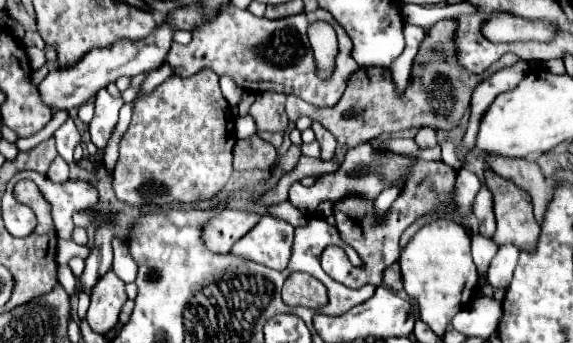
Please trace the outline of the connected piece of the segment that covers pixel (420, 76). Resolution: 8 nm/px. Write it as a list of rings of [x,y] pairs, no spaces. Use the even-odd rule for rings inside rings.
[[[441,20],[441,22],[437,22],[429,30],[429,34],[427,34],[425,42],[421,44],[419,54],[415,58],[411,80],[409,80],[409,86],[407,86],[407,92],[405,92],[403,98],[399,98],[395,94],[395,86],[393,86],[393,80],[391,80],[391,74],[389,74],[389,70],[383,70],[383,68],[359,68],[349,78],[345,94],[341,96],[341,100],[333,108],[317,108],[317,106],[307,104],[305,100],[301,100],[297,96],[287,96],[285,112],[288,119],[297,120],[300,116],[309,116],[311,120],[321,122],[335,136],[335,140],[337,140],[337,152],[335,152],[335,156],[329,162],[325,162],[325,160],[301,156],[299,146],[293,144],[285,152],[285,166],[281,168],[281,172],[285,173],[281,176],[281,172],[275,172],[265,182],[265,186],[263,186],[265,194],[261,198],[257,198],[257,204],[265,204],[265,206],[253,206],[253,210],[257,214],[267,214],[267,206],[288,200],[289,186],[294,182],[308,176],[321,176],[321,174],[327,174],[327,172],[335,172],[341,166],[345,152],[349,148],[355,148],[355,146],[363,144],[363,142],[369,142],[369,140],[379,138],[383,134],[391,134],[391,132],[399,132],[399,130],[405,130],[405,128],[413,128],[413,126],[431,126],[435,130],[441,130],[441,128],[451,130],[453,124],[457,124],[459,118],[463,118],[463,114],[465,114],[465,110],[469,106],[473,88],[481,80],[489,78],[495,70],[511,66],[511,64],[515,64],[515,60],[519,60],[513,54],[505,54],[499,62],[495,62],[483,74],[471,74],[471,72],[459,68],[453,62],[451,56],[443,54],[443,50],[449,50],[449,46],[445,46],[445,44],[449,44],[447,42],[449,32],[453,32],[453,22],[451,20]],[[297,160],[299,160],[298,163]],[[277,178],[279,178],[279,182],[275,184]]]

